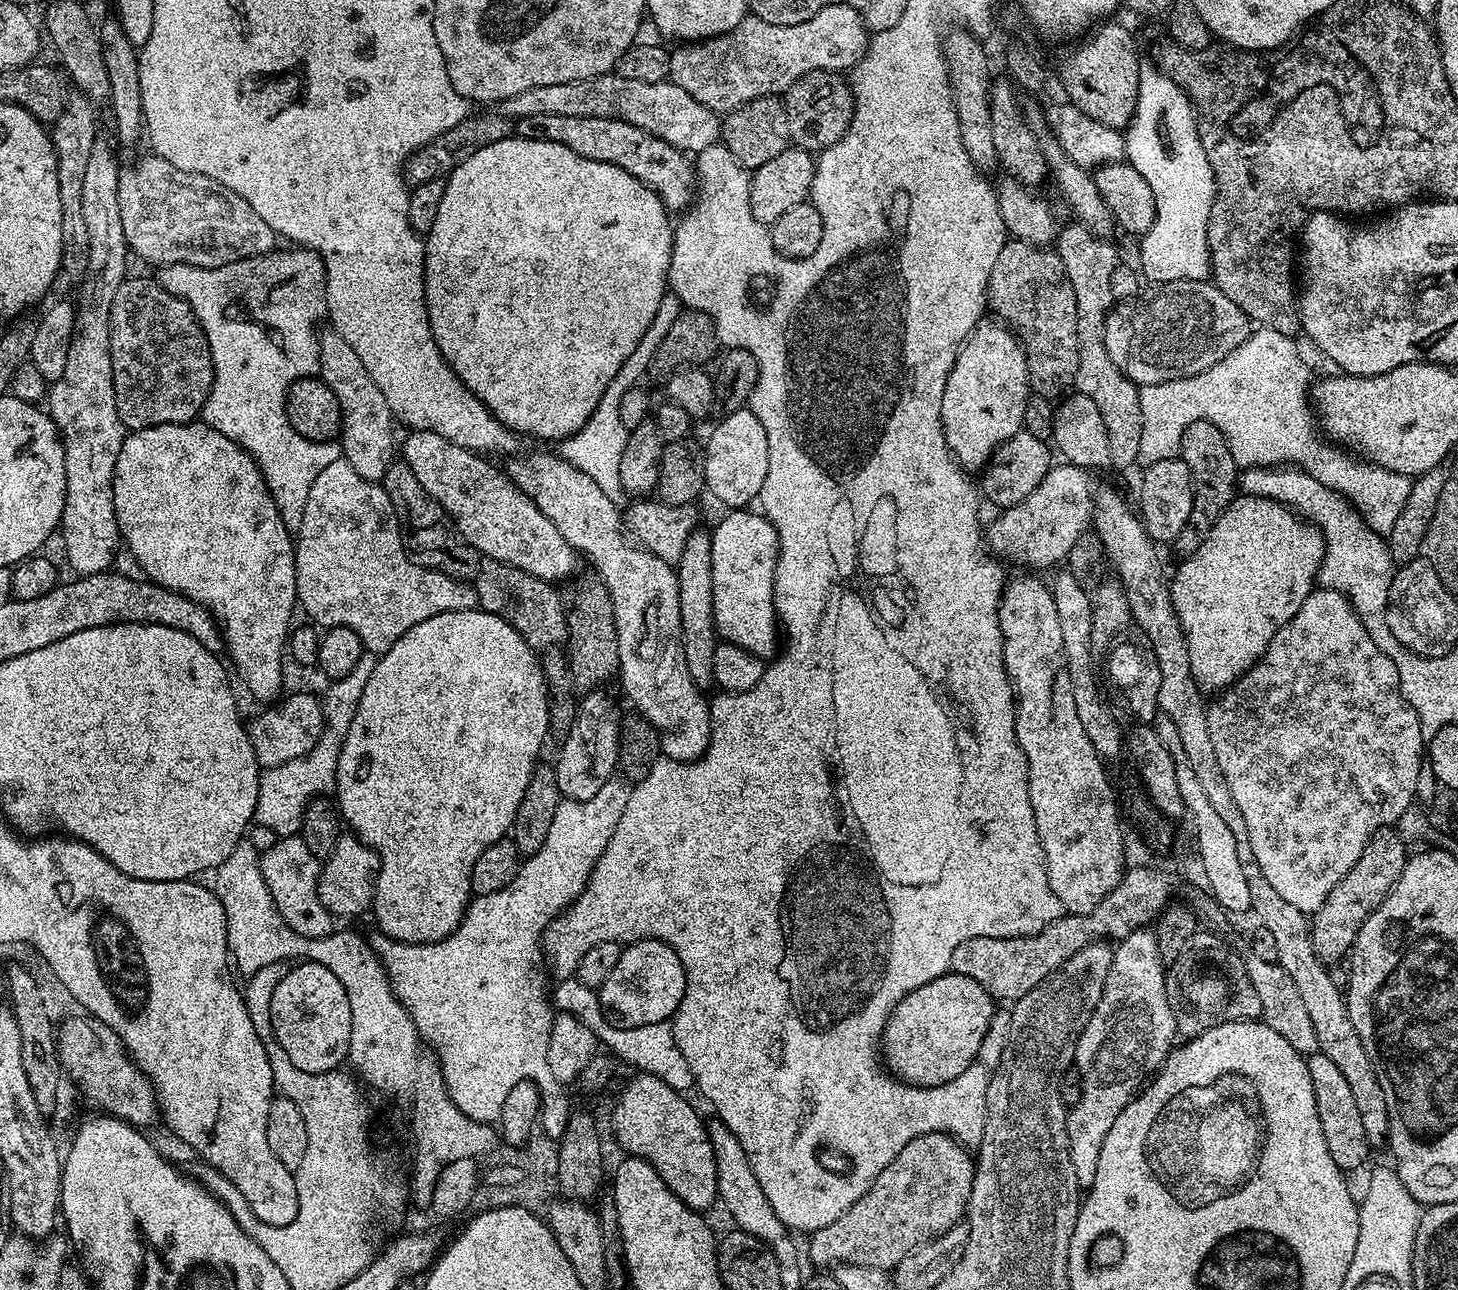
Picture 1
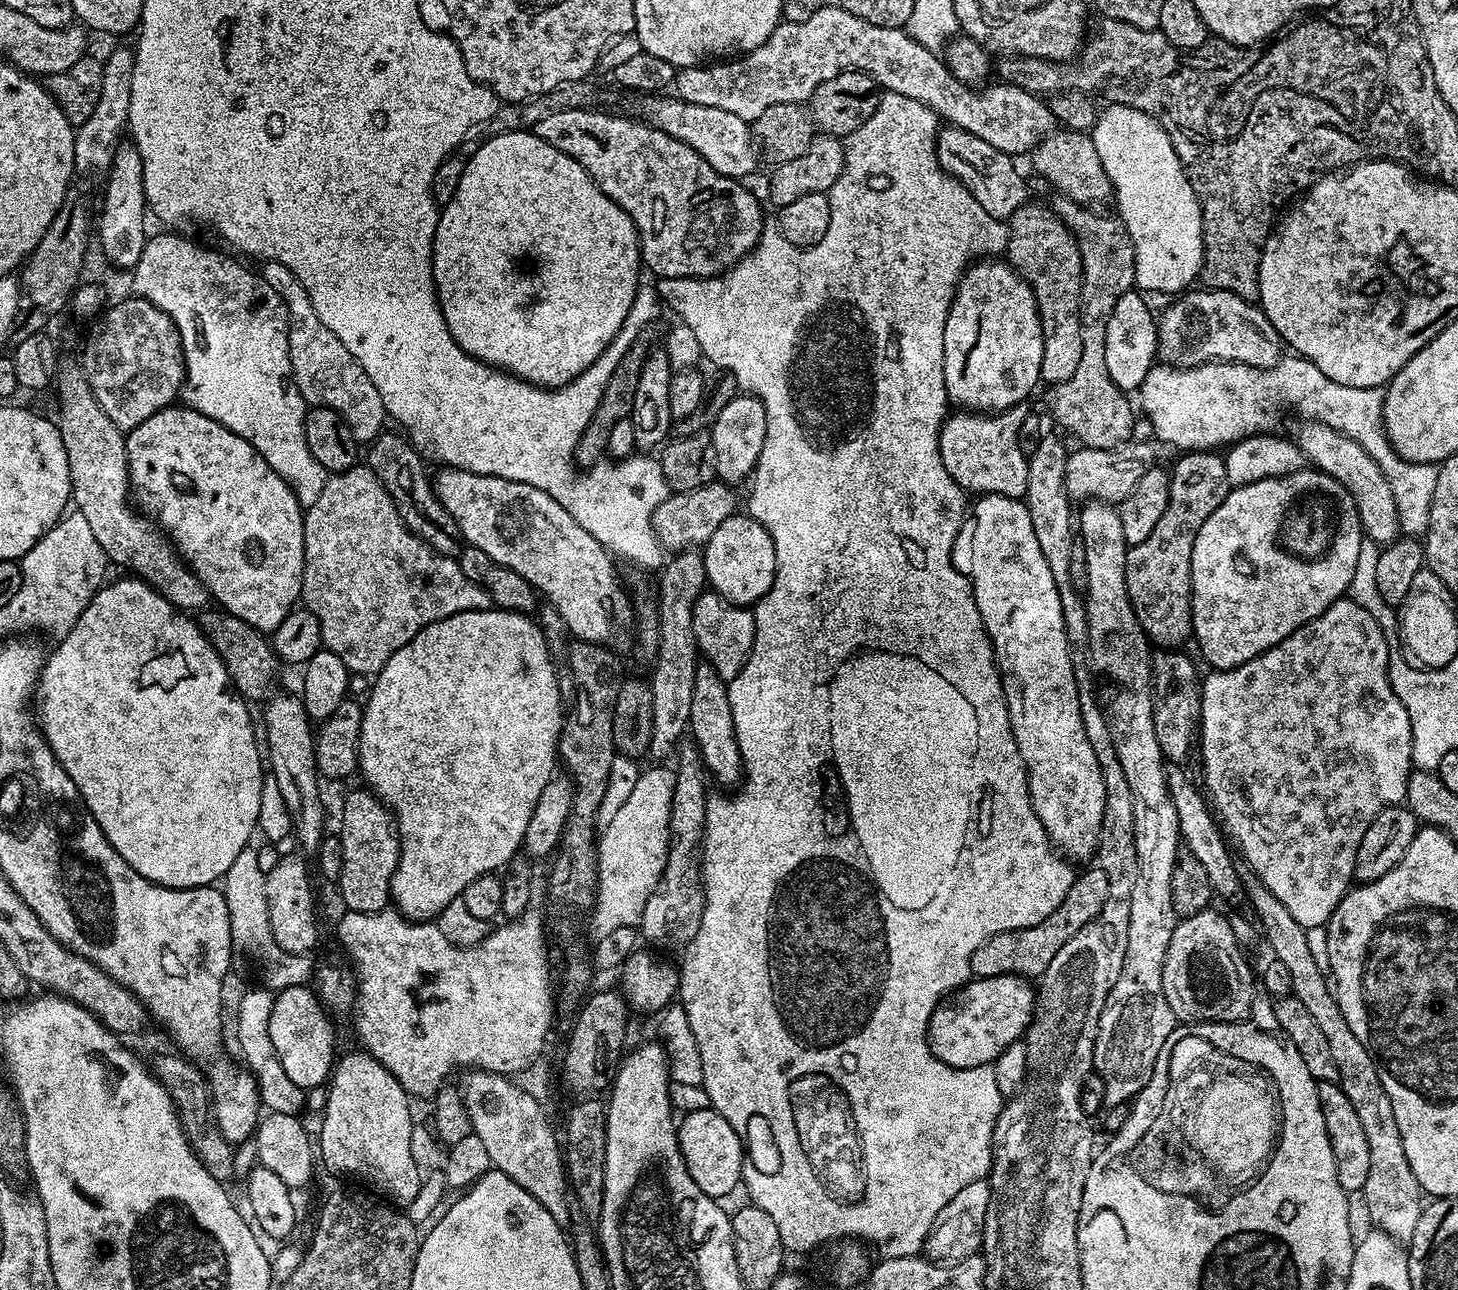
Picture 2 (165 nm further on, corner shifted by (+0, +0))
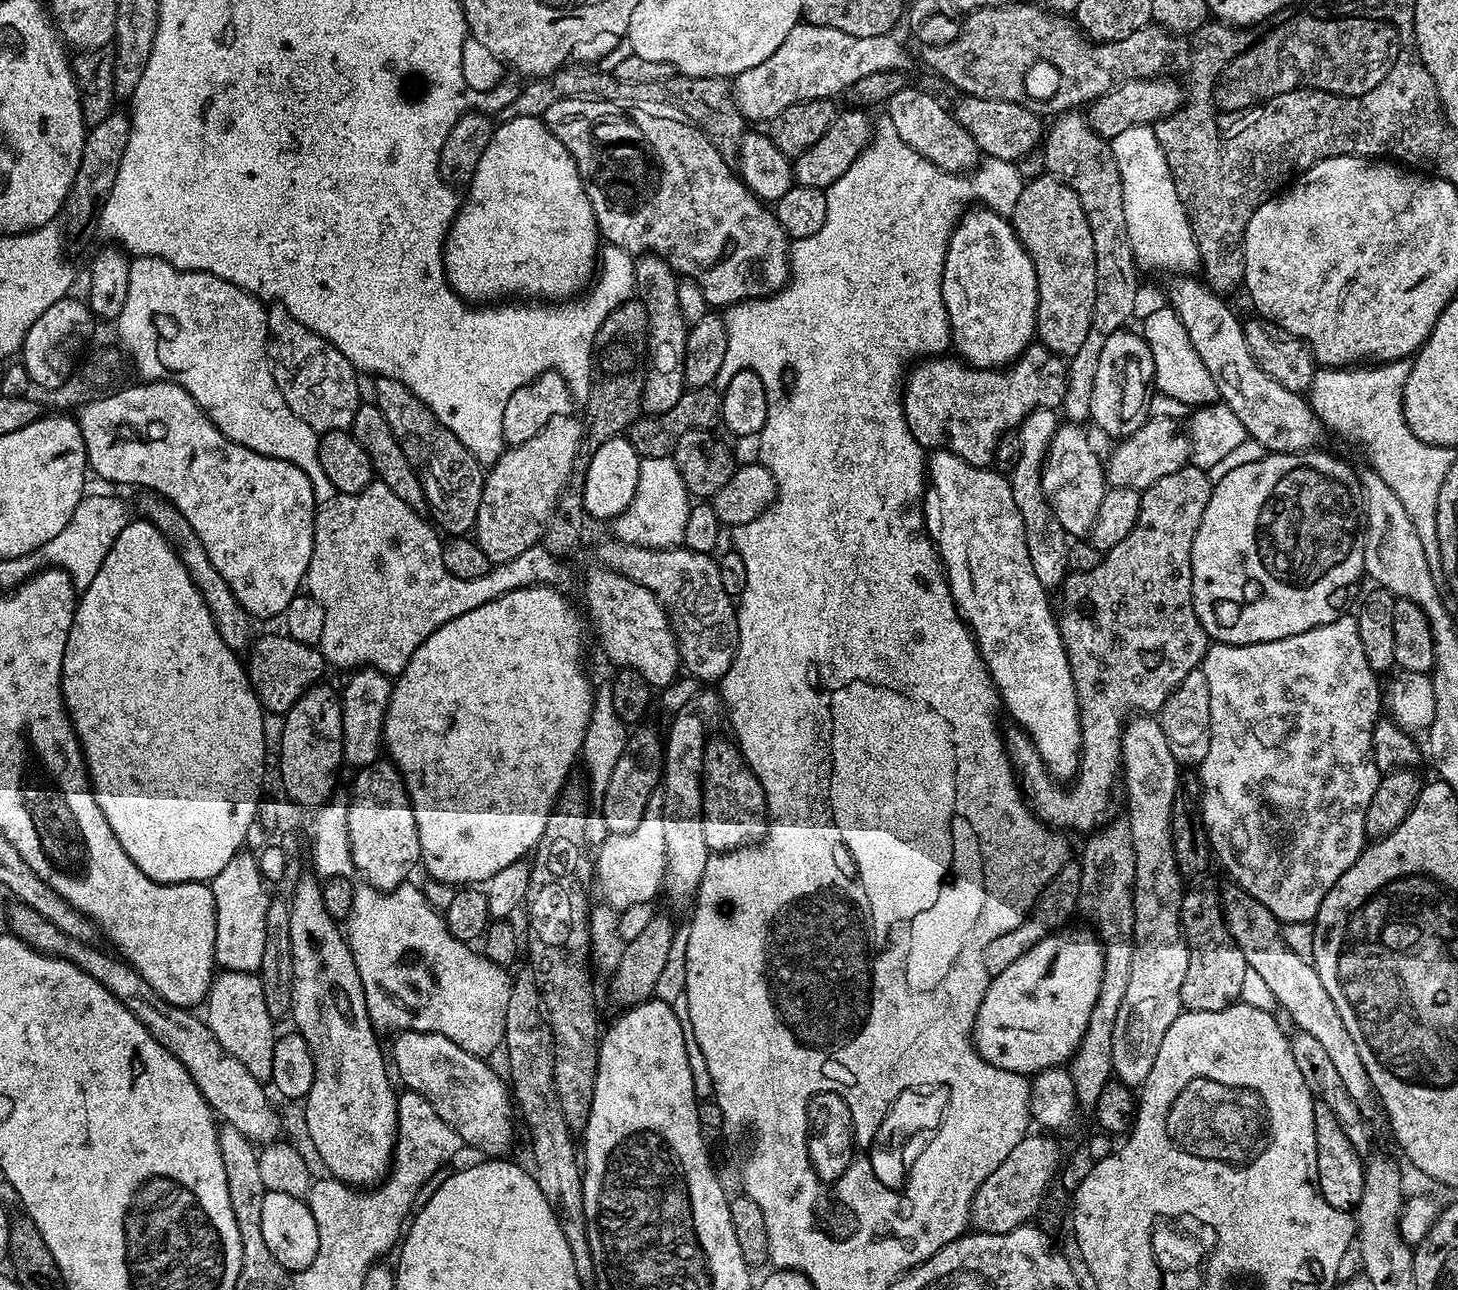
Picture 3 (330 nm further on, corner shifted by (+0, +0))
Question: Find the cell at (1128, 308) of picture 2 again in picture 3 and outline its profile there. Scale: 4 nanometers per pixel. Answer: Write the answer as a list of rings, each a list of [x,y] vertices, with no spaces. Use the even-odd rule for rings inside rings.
[[[1121,330],[1106,338],[1102,354],[1098,356],[1097,360],[1094,390],[1090,390],[1091,423],[1096,423],[1106,435],[1116,436],[1115,438],[1134,435],[1150,419],[1148,402],[1154,395],[1156,367],[1154,366],[1154,358],[1150,354],[1150,346],[1144,341],[1144,337],[1139,331],[1128,331]]]

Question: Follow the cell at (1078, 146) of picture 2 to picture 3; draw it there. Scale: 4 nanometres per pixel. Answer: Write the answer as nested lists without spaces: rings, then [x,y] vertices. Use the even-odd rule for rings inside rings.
[[[964,96],[954,107],[954,115],[959,124],[974,138],[985,157],[994,160],[1016,162],[1019,156],[1032,152],[1041,147],[1045,135],[1045,125],[1041,117],[1033,112],[1031,107],[1006,102],[1005,100],[987,100],[981,96]]]

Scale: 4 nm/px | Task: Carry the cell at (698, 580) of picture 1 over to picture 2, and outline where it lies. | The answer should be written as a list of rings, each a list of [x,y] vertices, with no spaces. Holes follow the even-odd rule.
[[[707,662],[697,663],[694,670],[694,694],[690,701],[688,732],[700,752],[705,769],[711,775],[713,772],[722,783],[735,785],[741,779],[742,765],[734,734],[734,714],[730,714],[728,685],[716,673],[714,666]]]

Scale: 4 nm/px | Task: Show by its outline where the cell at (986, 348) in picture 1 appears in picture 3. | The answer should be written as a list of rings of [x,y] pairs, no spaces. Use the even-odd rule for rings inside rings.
[[[972,206],[952,231],[942,270],[942,302],[946,302],[955,355],[973,368],[1007,368],[1033,343],[1038,310],[1038,278],[1034,262],[1020,244],[1011,223],[990,208]]]

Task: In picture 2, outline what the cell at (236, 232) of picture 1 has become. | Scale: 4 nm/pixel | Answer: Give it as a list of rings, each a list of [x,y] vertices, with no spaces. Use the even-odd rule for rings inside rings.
[[[269,260],[263,266],[264,280],[270,282],[286,306],[292,377],[298,390],[304,394],[305,405],[334,409],[350,426],[350,434],[357,445],[371,444],[386,428],[386,413],[378,390],[374,390],[374,382],[366,378],[366,370],[358,366],[354,354],[350,354],[350,350],[346,350],[346,346],[342,346],[342,342],[322,326],[322,318],[318,318],[314,302],[310,302],[302,282],[294,278],[291,270],[277,260]]]

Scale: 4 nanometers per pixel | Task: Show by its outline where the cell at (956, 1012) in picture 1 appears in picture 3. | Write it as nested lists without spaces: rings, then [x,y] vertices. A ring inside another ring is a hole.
[[[1057,930],[1042,938],[1042,942],[1030,946],[1022,958],[1002,970],[1002,974],[989,979],[986,998],[976,1011],[976,1021],[972,1026],[976,1053],[986,1064],[998,1066],[1002,1072],[1014,1072],[1020,1078],[1028,1078],[1038,1072],[1047,1072],[1049,1068],[1067,1065],[1076,1055],[1102,990],[1104,946],[1095,931],[1068,931]]]

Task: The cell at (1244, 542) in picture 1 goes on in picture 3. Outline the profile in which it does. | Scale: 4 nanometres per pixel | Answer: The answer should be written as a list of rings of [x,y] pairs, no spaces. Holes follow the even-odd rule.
[[[1321,450],[1307,452],[1273,452],[1265,454],[1258,462],[1249,462],[1247,466],[1237,466],[1222,479],[1215,481],[1210,494],[1210,502],[1206,502],[1206,514],[1202,514],[1202,522],[1198,526],[1198,534],[1194,534],[1192,547],[1192,605],[1200,619],[1204,632],[1218,644],[1257,644],[1258,642],[1274,642],[1282,638],[1290,638],[1294,634],[1302,634],[1311,628],[1322,626],[1326,622],[1334,622],[1349,611],[1348,599],[1352,596],[1352,587],[1359,582],[1364,570],[1364,539],[1368,523],[1364,513],[1364,495],[1357,469],[1352,469],[1344,460],[1331,456]]]

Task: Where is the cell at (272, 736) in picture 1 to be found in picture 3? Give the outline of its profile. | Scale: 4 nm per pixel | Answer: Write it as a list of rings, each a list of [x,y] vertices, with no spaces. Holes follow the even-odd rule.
[[[358,668],[351,673],[352,676],[348,680],[348,685],[345,686],[344,692],[342,691],[342,699],[340,702],[340,709],[342,710],[342,746],[344,747],[344,764],[350,766],[353,764],[353,769],[359,770],[362,768],[369,768],[371,764],[376,763],[382,756],[382,745],[384,743],[384,719],[386,718],[386,710],[388,709],[388,703],[392,697],[392,685],[393,681],[389,677],[385,676],[383,672],[377,670],[377,668]]]

